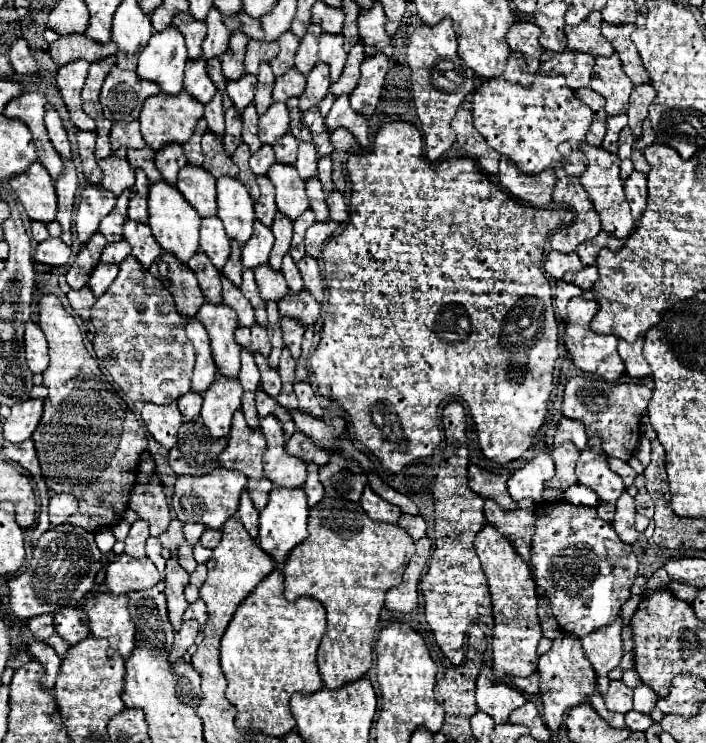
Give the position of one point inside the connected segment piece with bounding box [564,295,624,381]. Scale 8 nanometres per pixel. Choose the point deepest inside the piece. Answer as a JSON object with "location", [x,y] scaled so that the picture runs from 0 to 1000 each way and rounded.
{"location":[840,475]}

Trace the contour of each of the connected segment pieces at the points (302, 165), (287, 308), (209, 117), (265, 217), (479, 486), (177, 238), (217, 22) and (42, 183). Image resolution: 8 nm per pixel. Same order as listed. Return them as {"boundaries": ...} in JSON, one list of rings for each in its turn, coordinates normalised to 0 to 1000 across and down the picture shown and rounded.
{"boundaries":[[[[425,192],[422,195],[422,217],[419,217],[419,227],[422,236],[433,244],[448,238],[448,219],[450,219],[450,206],[442,198],[442,192]]],[[[425,392],[422,397],[408,397],[405,402],[399,402],[394,408],[394,419],[397,419],[397,427],[411,427],[411,429],[419,429],[422,435],[439,440],[448,435],[456,416],[442,402],[442,397],[436,397],[436,392]]],[[[306,122],[303,133],[289,144],[289,160],[295,166],[295,176],[300,176],[309,187],[317,184],[317,147],[314,147],[314,133]]],[[[365,238],[363,246],[365,246],[365,252],[368,252],[368,268],[365,268],[363,276],[360,276],[363,295],[365,295],[368,300],[374,300],[377,306],[385,306],[388,289],[391,289],[391,273],[388,273],[385,246],[380,244],[380,238]]],[[[666,626],[663,629],[663,655],[674,666],[680,666],[686,672],[700,672],[717,688],[725,688],[725,685],[734,685],[734,682],[754,685],[756,677],[751,672],[745,672],[745,674],[728,674],[720,666],[717,647],[720,647],[720,639],[703,639],[703,637],[694,637],[694,634],[680,631],[674,626]]],[[[235,244],[229,246],[218,246],[212,252],[212,262],[210,262],[210,284],[212,284],[212,308],[218,322],[224,324],[224,330],[238,338],[241,343],[246,343],[255,354],[266,354],[266,349],[272,343],[278,343],[280,335],[280,306],[283,306],[283,289],[278,289],[278,284],[272,284],[269,273],[255,265],[255,257],[249,257],[249,252],[238,249]]],[[[300,12],[292,23],[292,34],[295,34],[295,47],[286,58],[286,71],[292,79],[297,77],[312,77],[317,74],[317,69],[323,66],[323,52],[326,52],[326,44],[323,39],[317,36],[314,31],[314,20],[312,15]]],[[[51,217],[40,230],[20,236],[14,252],[34,276],[40,295],[71,300],[79,295],[79,257],[68,230]]]]}

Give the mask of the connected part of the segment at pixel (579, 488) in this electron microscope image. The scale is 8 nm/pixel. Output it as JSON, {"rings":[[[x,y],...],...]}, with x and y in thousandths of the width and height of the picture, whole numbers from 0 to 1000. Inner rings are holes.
{"rings":[[[813,650],[805,661],[799,661],[799,672],[810,680],[827,680],[827,682],[847,682],[850,677],[850,669],[824,650]]]}

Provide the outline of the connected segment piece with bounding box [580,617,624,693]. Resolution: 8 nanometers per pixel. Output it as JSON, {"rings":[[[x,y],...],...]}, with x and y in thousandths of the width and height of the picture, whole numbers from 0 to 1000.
{"rings":[[[875,830],[867,841],[858,841],[830,857],[824,857],[827,882],[839,892],[839,900],[844,903],[844,925],[850,925],[850,933],[861,930],[861,906],[875,898],[881,887],[881,833]]]}

